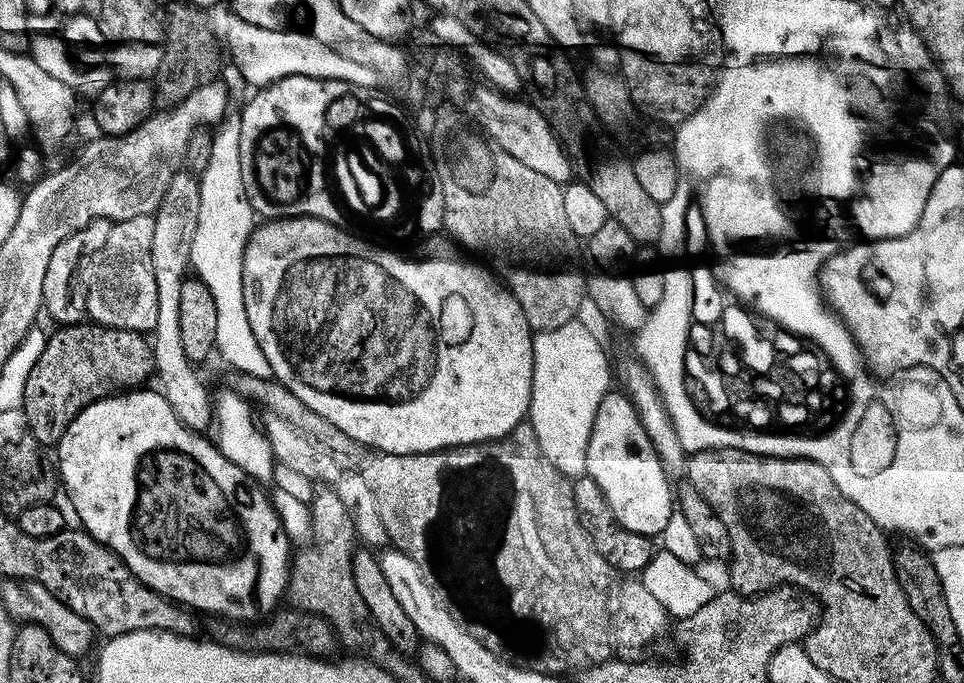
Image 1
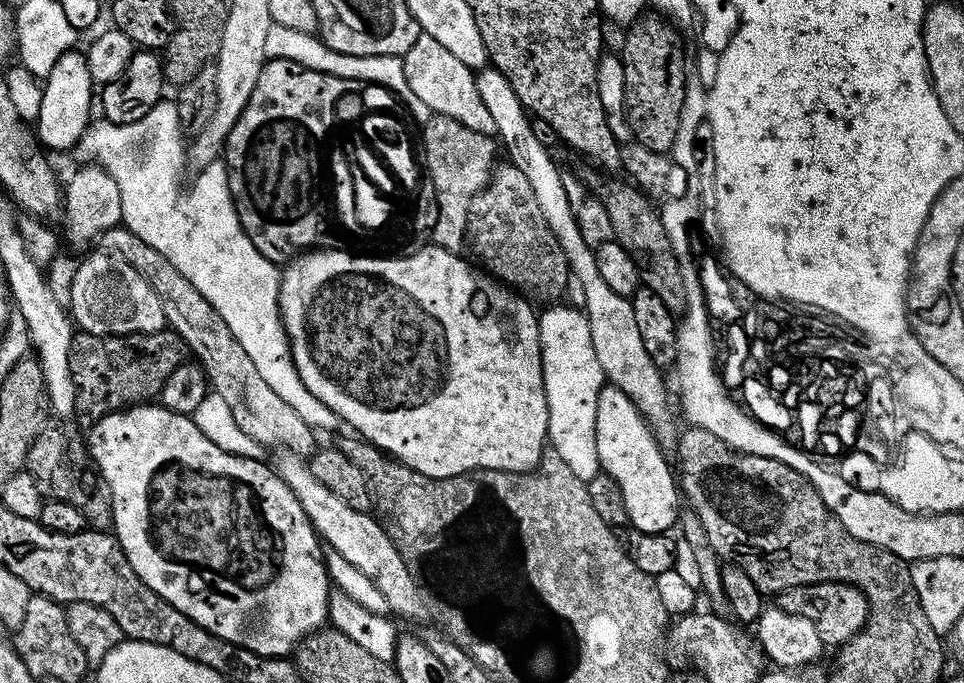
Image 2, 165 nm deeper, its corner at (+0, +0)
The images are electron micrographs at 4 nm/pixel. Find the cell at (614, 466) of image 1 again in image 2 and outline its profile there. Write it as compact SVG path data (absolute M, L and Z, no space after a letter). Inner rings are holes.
M605 386L600 392L596 437L601 469L614 478L614 482L618 482L618 490L622 490L628 524L638 532L664 534L672 530L668 528L675 529L682 513L682 493L673 465L672 468L668 465L669 457L660 448L638 406L616 387Z

